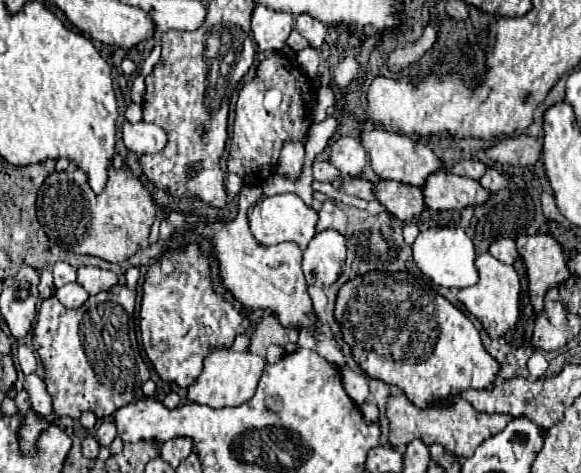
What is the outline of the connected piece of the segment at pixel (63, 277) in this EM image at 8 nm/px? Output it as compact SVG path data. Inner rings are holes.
M58 261L52 271L54 271L54 285L56 285L56 289L76 281L76 269L72 265L64 263L64 261Z

